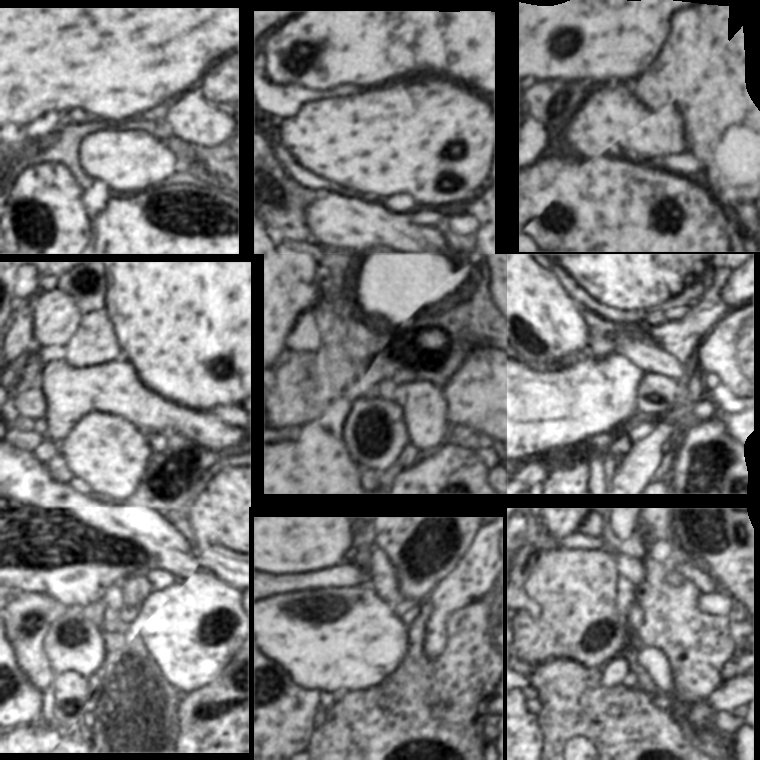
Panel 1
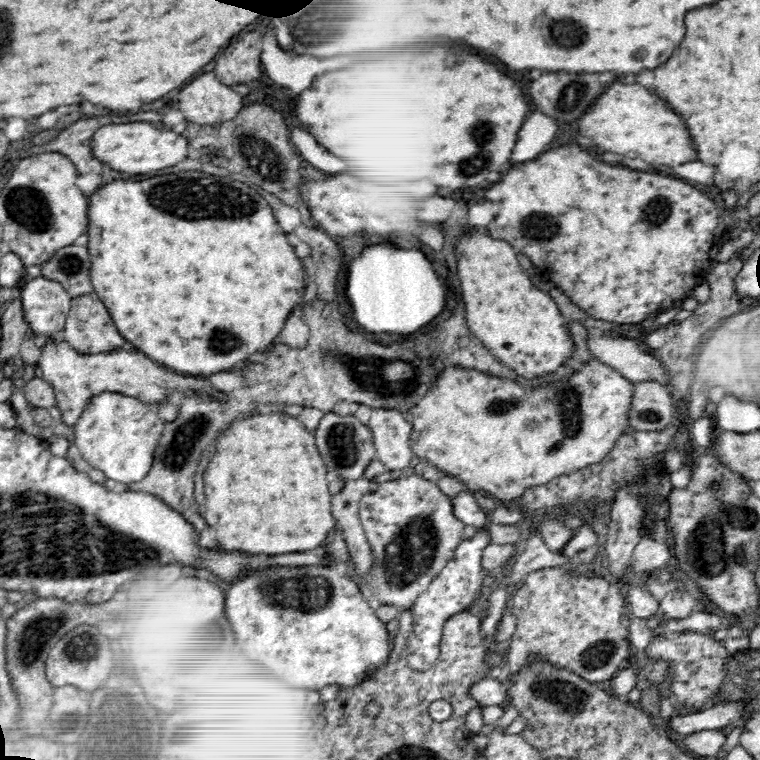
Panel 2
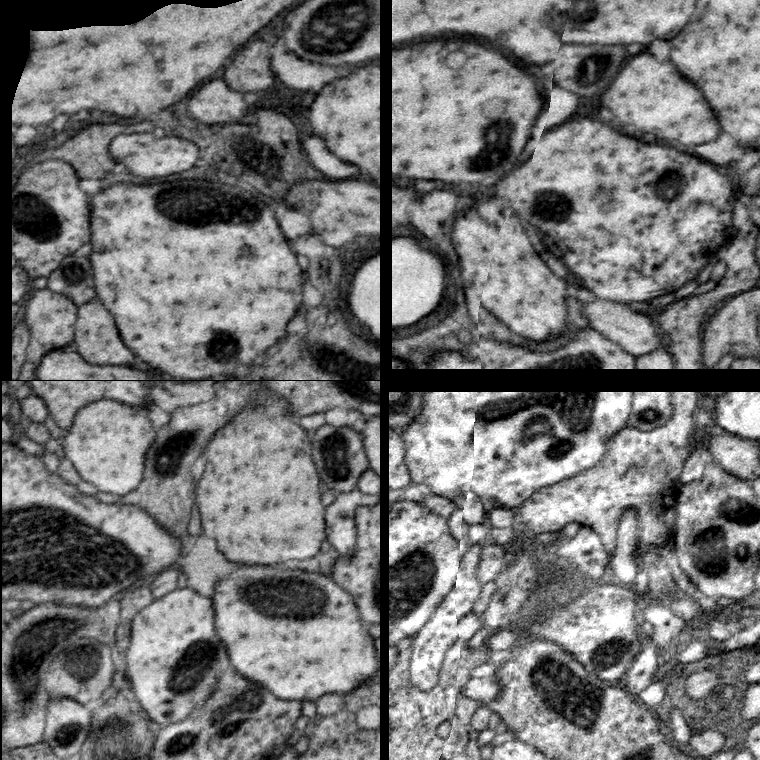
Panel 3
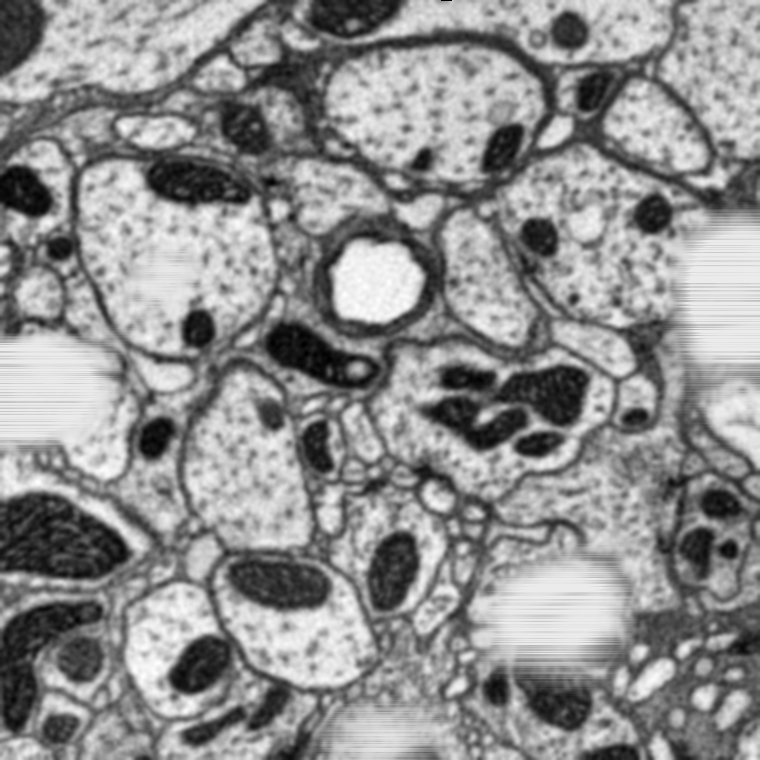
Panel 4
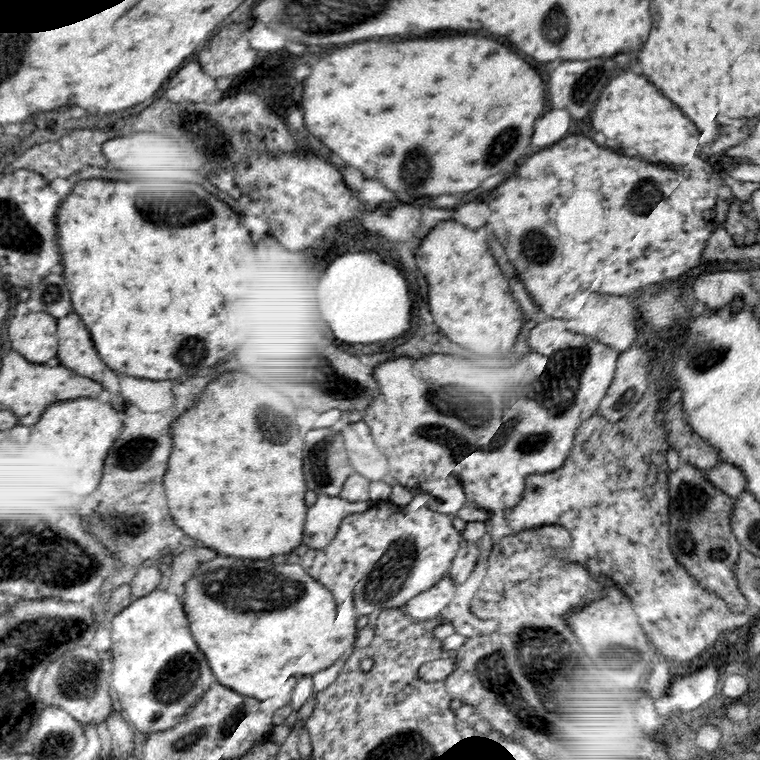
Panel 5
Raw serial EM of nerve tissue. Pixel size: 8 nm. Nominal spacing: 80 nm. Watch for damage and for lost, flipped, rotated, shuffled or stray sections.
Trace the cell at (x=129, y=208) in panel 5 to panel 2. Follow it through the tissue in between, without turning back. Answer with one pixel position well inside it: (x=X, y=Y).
(x=197, y=274)

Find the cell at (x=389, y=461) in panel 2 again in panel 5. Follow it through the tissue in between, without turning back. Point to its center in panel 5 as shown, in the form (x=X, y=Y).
(x=367, y=460)

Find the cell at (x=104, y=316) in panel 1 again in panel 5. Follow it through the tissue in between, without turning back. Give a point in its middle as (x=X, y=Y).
(x=76, y=349)

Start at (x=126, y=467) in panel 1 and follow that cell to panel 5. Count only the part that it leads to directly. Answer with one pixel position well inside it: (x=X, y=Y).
(x=68, y=442)

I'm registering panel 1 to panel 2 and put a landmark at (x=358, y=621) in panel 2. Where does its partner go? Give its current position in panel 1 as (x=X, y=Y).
(x=367, y=625)

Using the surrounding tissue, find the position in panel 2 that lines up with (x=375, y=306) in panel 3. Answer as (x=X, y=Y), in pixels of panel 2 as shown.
(x=365, y=296)

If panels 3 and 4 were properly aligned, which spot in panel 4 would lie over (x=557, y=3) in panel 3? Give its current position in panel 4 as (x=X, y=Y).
(x=559, y=10)

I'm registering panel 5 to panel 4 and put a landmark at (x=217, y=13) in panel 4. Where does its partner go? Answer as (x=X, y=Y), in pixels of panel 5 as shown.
(x=187, y=28)

